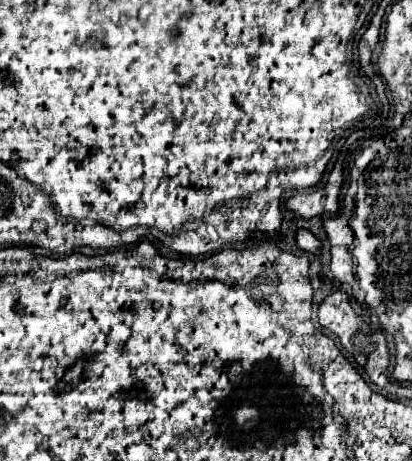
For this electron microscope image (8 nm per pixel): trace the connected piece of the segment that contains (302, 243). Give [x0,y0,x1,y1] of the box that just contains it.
[297,229,321,253]

